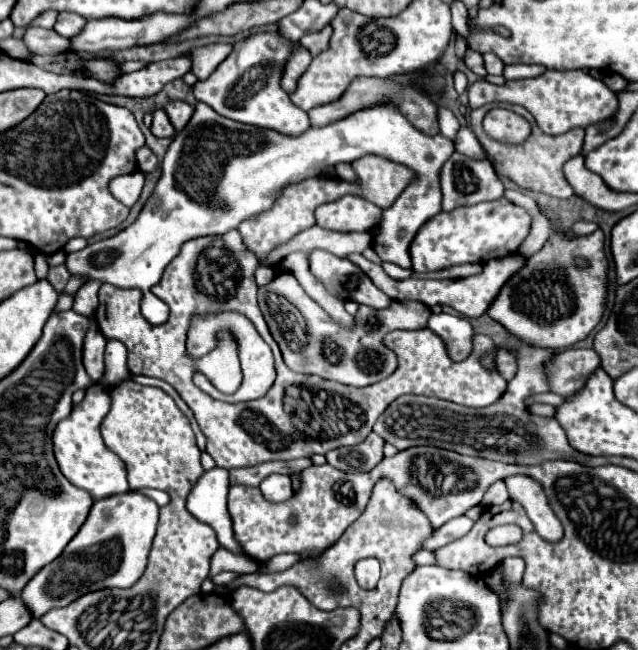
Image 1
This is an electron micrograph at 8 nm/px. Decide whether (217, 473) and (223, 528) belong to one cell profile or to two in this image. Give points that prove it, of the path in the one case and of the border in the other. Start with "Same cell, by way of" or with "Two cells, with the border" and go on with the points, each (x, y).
Same cell, by way of (217, 501)

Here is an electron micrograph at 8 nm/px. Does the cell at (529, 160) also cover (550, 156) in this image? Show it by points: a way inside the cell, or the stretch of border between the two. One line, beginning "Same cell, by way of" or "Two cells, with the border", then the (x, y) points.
Same cell, by way of (539, 156)

